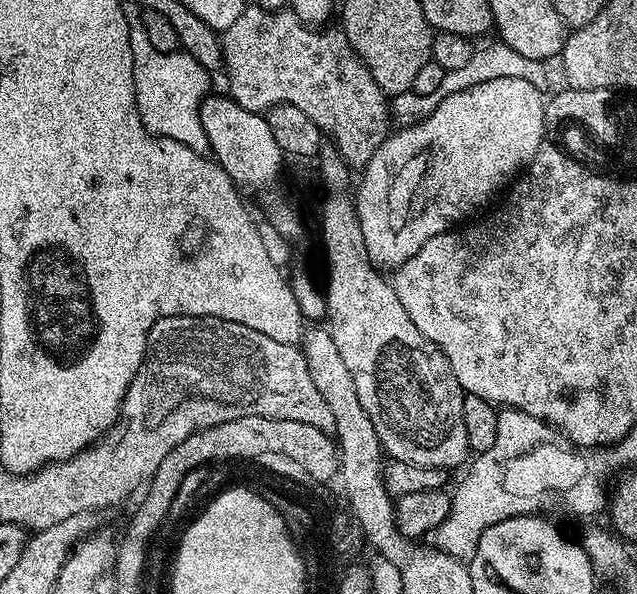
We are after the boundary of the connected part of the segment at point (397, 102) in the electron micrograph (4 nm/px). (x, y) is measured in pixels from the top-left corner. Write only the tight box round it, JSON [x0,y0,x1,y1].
[390,42,547,128]

